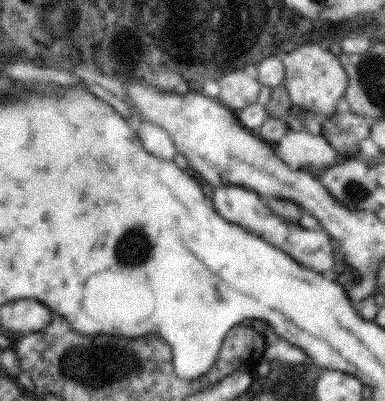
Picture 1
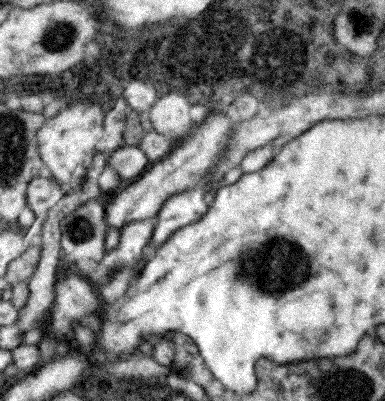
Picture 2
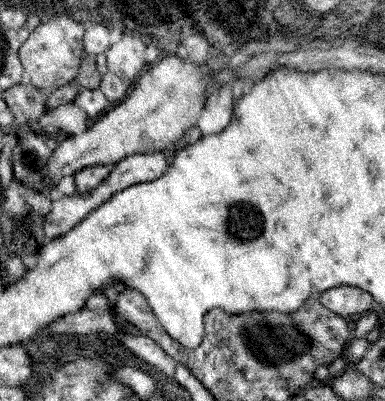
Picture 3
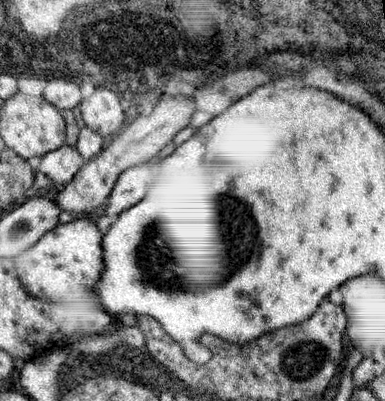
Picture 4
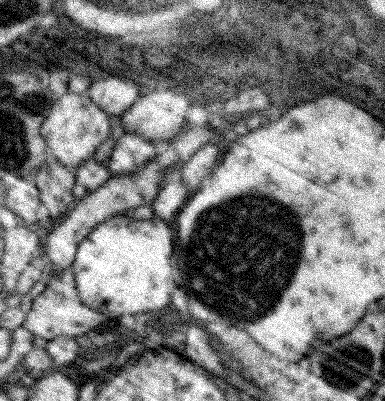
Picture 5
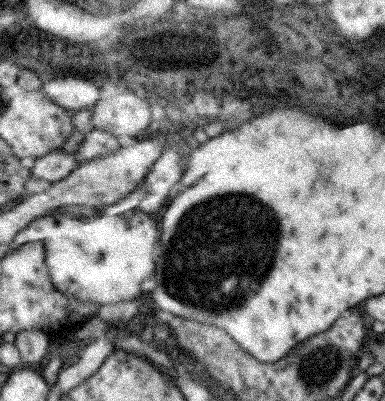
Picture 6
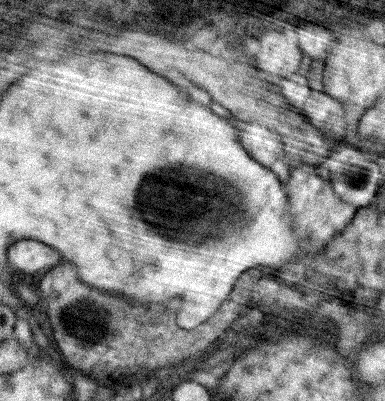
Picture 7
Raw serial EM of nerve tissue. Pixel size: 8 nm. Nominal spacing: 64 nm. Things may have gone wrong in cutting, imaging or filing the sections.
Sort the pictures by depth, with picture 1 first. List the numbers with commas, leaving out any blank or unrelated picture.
1, 3, 2, 7, 4, 6, 5

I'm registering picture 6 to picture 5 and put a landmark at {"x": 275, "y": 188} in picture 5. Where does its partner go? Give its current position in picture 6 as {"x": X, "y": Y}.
{"x": 260, "y": 191}

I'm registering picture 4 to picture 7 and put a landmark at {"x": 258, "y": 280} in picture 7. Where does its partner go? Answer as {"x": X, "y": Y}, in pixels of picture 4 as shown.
{"x": 133, "y": 326}

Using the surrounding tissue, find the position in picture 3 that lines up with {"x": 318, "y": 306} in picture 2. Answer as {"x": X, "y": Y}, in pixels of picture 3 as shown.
{"x": 270, "y": 265}

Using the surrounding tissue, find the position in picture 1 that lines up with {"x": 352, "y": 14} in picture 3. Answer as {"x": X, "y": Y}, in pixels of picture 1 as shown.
{"x": 26, "y": 40}

